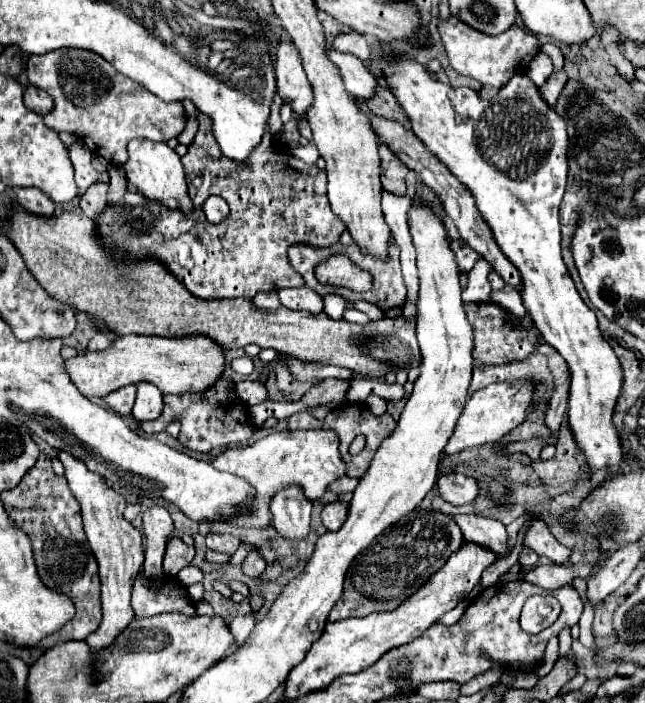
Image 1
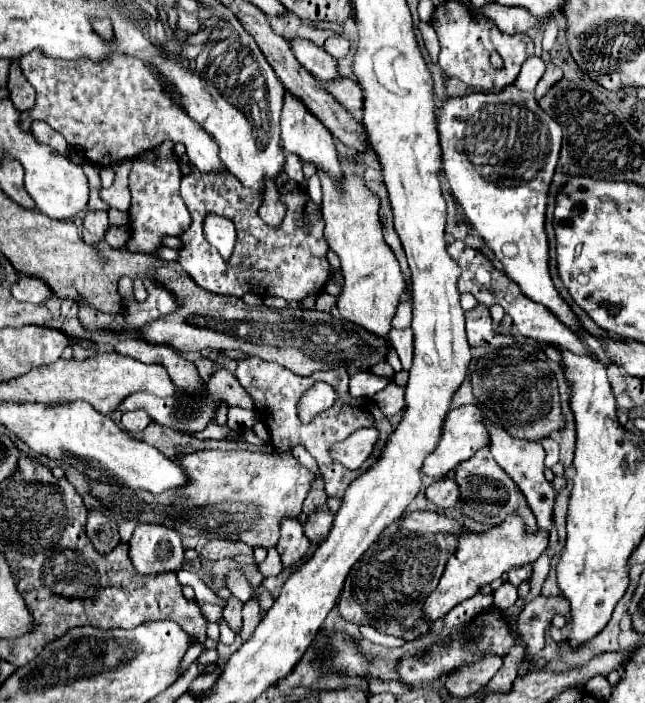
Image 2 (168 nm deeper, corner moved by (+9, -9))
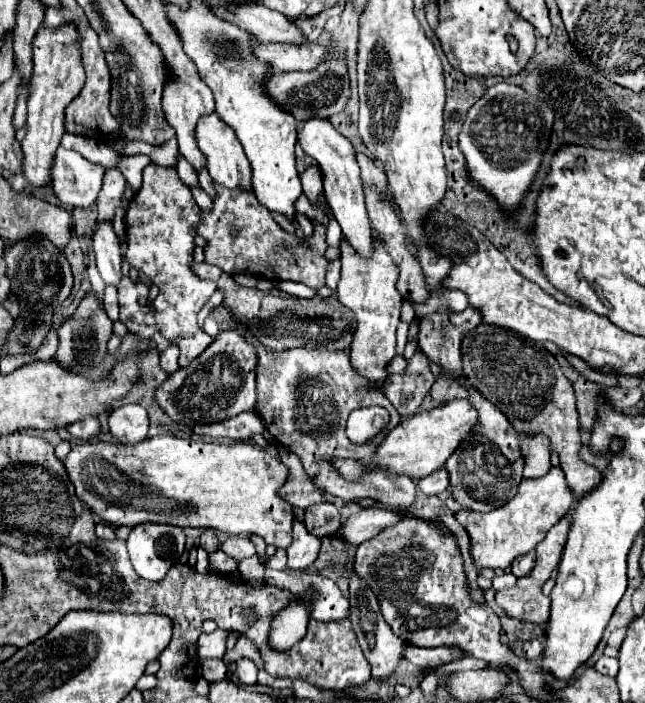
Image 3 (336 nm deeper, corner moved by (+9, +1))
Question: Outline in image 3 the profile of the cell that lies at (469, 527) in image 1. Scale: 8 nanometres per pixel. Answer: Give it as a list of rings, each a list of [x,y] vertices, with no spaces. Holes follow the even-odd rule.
[[[370,506],[360,510],[360,514],[352,516],[344,528],[344,536],[352,544],[360,544],[368,538],[374,538],[380,530],[396,526],[402,520],[402,516],[396,510],[390,508],[380,508],[380,506]]]

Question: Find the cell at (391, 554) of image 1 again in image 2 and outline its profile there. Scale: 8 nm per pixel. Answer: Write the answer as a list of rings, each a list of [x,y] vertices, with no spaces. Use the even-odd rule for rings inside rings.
[[[396,530],[376,540],[366,554],[354,564],[340,594],[340,616],[360,624],[370,624],[378,632],[402,638],[406,642],[418,640],[430,632],[430,624],[422,616],[424,596],[438,586],[448,558],[456,552],[458,536],[448,532],[416,534]]]

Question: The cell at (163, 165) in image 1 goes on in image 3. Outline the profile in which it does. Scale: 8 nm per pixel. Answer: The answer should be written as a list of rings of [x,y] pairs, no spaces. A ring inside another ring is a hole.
[[[150,162],[144,168],[140,190],[130,200],[126,210],[126,260],[132,268],[138,268],[144,278],[156,284],[160,292],[148,306],[138,302],[140,294],[128,300],[120,298],[120,322],[128,328],[128,332],[134,332],[136,336],[152,336],[152,332],[160,330],[164,338],[180,348],[182,368],[186,368],[186,364],[202,354],[212,342],[212,338],[198,328],[196,316],[200,308],[208,302],[208,298],[216,292],[216,284],[196,278],[196,274],[192,274],[188,268],[192,262],[192,240],[196,236],[198,218],[200,208],[194,202],[190,188],[180,180],[176,168]]]

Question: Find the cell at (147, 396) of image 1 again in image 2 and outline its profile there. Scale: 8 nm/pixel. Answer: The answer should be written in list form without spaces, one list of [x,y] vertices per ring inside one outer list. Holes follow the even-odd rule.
[[[134,410],[134,412],[126,412],[122,416],[122,428],[130,434],[142,432],[146,426],[150,424],[150,416],[144,410]]]

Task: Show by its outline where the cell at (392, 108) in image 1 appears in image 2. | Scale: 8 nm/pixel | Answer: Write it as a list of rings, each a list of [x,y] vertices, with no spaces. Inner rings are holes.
[[[338,76],[336,80],[330,80],[330,82],[320,82],[322,88],[326,92],[330,92],[350,114],[354,112],[360,112],[362,110],[362,90],[360,86],[354,82],[354,80],[348,80],[348,78],[342,78]]]

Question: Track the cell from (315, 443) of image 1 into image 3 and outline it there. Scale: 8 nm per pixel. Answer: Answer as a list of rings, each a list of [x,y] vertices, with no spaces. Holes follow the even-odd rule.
[[[154,436],[138,444],[120,442],[86,442],[72,446],[64,466],[74,482],[78,498],[94,510],[110,526],[136,526],[144,522],[172,524],[180,528],[212,528],[226,534],[248,536],[258,534],[266,544],[286,548],[292,542],[292,506],[278,496],[278,488],[288,480],[288,468],[280,458],[270,456],[264,448],[254,444],[214,444],[194,438]]]

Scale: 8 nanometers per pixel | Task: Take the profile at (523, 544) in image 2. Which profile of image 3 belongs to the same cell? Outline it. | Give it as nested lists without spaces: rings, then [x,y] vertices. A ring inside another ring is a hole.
[[[552,468],[544,478],[522,480],[518,494],[498,510],[486,514],[474,510],[456,512],[456,520],[466,528],[470,536],[470,556],[476,570],[508,568],[514,558],[534,550],[542,538],[546,538],[550,526],[554,526],[570,510],[572,502],[574,498],[566,486],[564,472],[560,468]]]

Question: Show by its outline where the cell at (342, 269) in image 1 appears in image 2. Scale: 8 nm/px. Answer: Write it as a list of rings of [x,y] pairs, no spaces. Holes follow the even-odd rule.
[[[194,168],[192,174],[182,178],[180,196],[190,210],[192,224],[180,236],[184,248],[180,250],[178,262],[186,274],[204,290],[238,298],[248,292],[256,296],[280,296],[290,302],[314,296],[324,288],[330,276],[330,264],[326,260],[328,244],[324,238],[324,220],[318,216],[318,208],[306,192],[296,190],[294,194],[282,196],[288,212],[280,228],[270,228],[258,216],[262,196],[238,184],[238,180],[234,180],[230,174],[226,174],[224,180],[224,174],[202,174]],[[208,214],[224,216],[236,226],[238,242],[234,254],[228,260],[222,260],[218,250],[204,238],[204,218]]]

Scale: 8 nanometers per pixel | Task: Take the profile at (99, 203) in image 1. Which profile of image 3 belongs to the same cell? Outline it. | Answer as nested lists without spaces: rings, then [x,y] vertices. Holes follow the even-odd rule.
[[[110,222],[98,224],[92,236],[92,246],[94,246],[94,256],[96,256],[96,266],[100,276],[104,278],[106,284],[118,286],[122,272],[120,272],[120,244],[118,236],[112,228]]]

